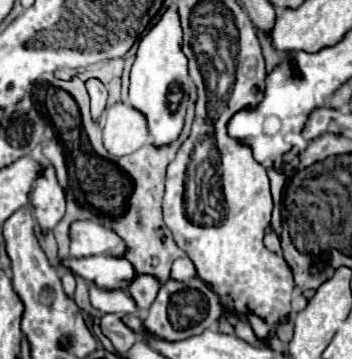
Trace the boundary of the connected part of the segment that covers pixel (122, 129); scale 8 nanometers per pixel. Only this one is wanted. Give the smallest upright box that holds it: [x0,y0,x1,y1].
[104,104,148,156]

